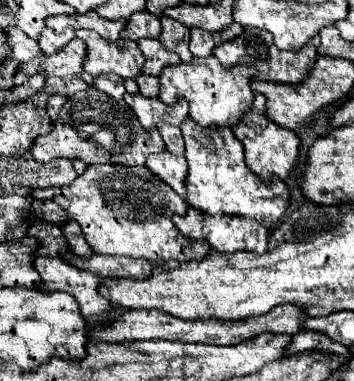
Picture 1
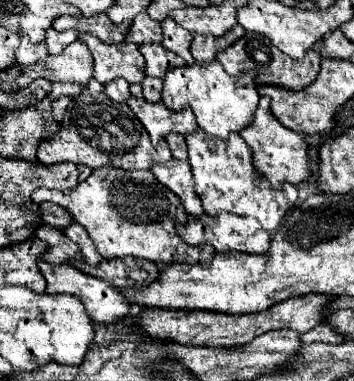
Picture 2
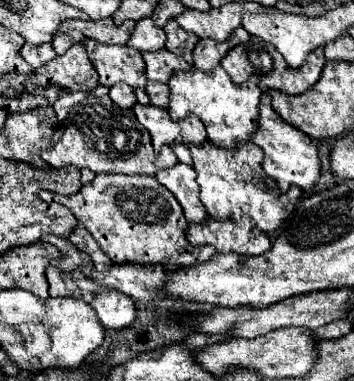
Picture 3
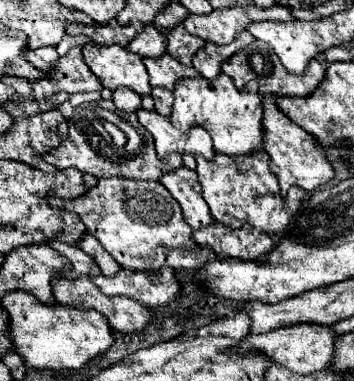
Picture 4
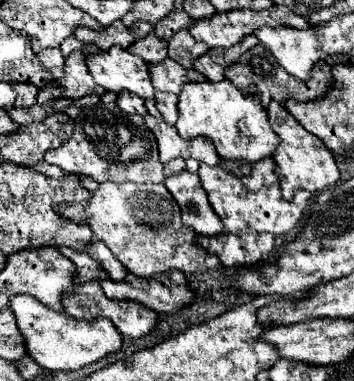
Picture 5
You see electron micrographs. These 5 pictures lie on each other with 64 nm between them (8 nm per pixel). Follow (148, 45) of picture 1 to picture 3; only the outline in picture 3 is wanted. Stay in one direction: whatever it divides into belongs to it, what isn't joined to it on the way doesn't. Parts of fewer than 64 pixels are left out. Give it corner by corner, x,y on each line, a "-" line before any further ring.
164,50
164,52
148,52
148,56
144,56
146,62
146,76
152,82
162,82
168,84
168,80
172,78
174,70
186,70
186,62
180,60
176,54

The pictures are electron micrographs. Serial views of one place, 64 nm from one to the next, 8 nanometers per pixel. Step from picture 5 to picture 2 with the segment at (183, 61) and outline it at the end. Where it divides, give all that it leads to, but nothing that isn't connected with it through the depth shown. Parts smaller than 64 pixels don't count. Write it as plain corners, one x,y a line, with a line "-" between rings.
166,18
162,22
162,30
164,30
164,40
162,46
174,54
178,54
180,58
186,60
186,64
192,64
192,54
190,54
190,44
192,44
192,34
184,28
180,28
180,24
176,24
172,18

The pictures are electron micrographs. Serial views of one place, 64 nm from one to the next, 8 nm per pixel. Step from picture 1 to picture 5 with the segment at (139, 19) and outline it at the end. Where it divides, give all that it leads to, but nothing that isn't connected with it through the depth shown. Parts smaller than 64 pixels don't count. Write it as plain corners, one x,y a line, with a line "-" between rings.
154,34
152,36
146,36
144,40
132,44
132,48
128,52
140,56
142,60
146,60
148,64
158,64
162,62
166,56
168,56
168,48
166,48
168,42
156,38

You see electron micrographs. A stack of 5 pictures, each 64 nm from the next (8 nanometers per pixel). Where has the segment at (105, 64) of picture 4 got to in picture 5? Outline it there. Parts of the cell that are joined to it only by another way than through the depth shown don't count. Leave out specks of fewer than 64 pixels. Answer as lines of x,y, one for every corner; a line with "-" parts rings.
110,48
108,52
90,54
86,58
94,82
104,90
110,90
114,94
128,90
144,100
154,98
148,64
142,58
130,54
124,48

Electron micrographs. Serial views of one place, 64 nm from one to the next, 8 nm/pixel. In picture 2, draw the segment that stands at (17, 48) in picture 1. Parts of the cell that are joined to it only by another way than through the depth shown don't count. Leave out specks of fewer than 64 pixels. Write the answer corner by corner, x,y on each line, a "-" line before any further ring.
20,36
20,38
22,38
22,44
20,44
20,48
16,50
16,58
18,58
18,62
20,62
22,66
36,64
36,62
40,62
40,60
44,60
44,58
50,56
46,44
36,44
36,46
34,46
26,36

